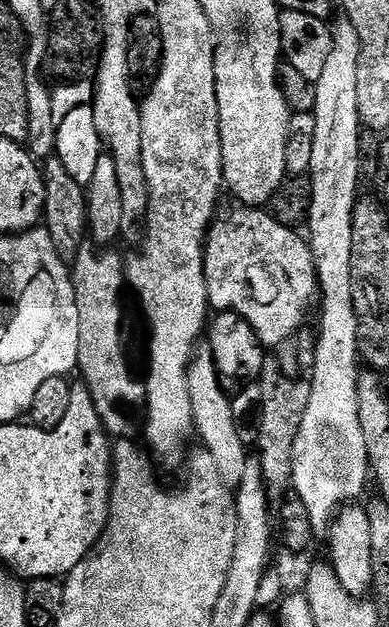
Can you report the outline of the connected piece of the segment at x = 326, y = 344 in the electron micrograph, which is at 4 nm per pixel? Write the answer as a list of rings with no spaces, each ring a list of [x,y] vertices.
[[[346,16],[335,19],[332,26],[332,51],[326,60],[326,69],[316,83],[317,128],[314,133],[314,152],[310,159],[310,183],[312,185],[312,202],[306,221],[307,237],[310,239],[313,260],[316,262],[316,278],[319,282],[318,306],[320,304],[320,339],[314,342],[316,363],[312,366],[312,391],[310,404],[306,404],[306,416],[302,416],[302,428],[298,428],[298,436],[294,440],[294,456],[292,457],[291,489],[306,504],[306,512],[310,512],[312,529],[317,535],[327,535],[337,510],[355,503],[356,498],[364,490],[364,485],[370,482],[370,467],[366,452],[366,436],[362,436],[360,409],[358,408],[358,388],[356,380],[358,369],[358,320],[354,312],[352,299],[352,217],[358,201],[356,189],[360,186],[360,113],[358,112],[358,56],[360,41],[358,32],[354,32],[354,24]]]

